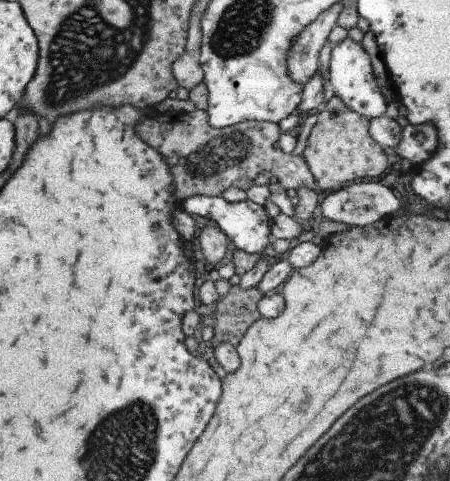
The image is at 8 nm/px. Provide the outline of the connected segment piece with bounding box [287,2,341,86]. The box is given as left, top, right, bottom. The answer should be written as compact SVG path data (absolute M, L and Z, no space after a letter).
M341 2L334 3L328 10L321 12L292 44L287 58L289 73L303 86L319 67L320 50L336 26L340 13Z

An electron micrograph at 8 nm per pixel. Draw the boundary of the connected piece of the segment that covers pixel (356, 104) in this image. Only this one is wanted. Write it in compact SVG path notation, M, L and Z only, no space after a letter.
M350 37L344 38L342 42L334 46L331 51L328 74L329 82L338 95L354 112L371 120L381 117L388 106L385 97L380 93L380 86L376 81L370 56L361 43L355 42Z

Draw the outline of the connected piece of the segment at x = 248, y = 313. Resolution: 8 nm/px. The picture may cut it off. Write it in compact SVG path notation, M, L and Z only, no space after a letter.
M232 285L228 294L220 297L210 310L215 322L212 348L222 343L239 345L246 331L261 317L259 302L263 296L257 286L244 290L240 285Z

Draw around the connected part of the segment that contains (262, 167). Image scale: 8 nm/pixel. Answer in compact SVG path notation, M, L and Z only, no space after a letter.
M176 112L170 118L163 116L146 118L138 128L142 140L161 152L169 164L174 184L172 194L178 200L186 200L192 195L221 196L230 185L248 190L260 172L271 172L278 176L283 187L309 187L317 194L317 182L302 156L280 150L278 123L270 121L242 121L221 129L213 127L203 112Z

